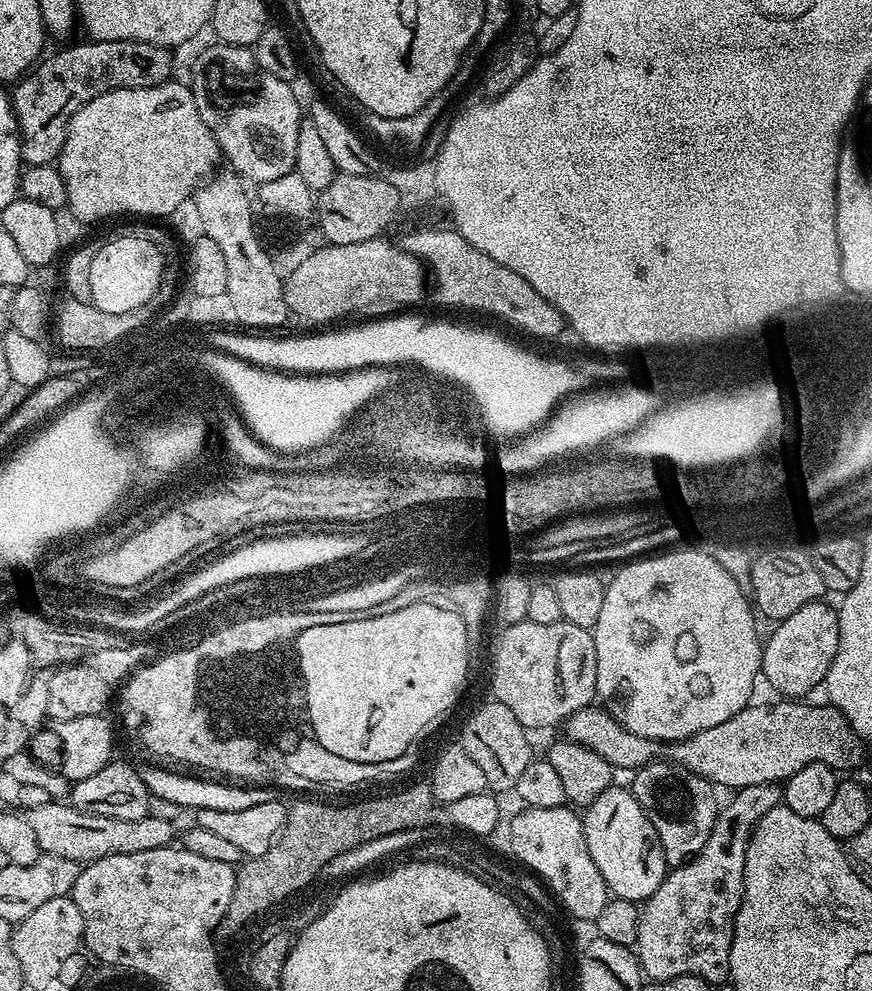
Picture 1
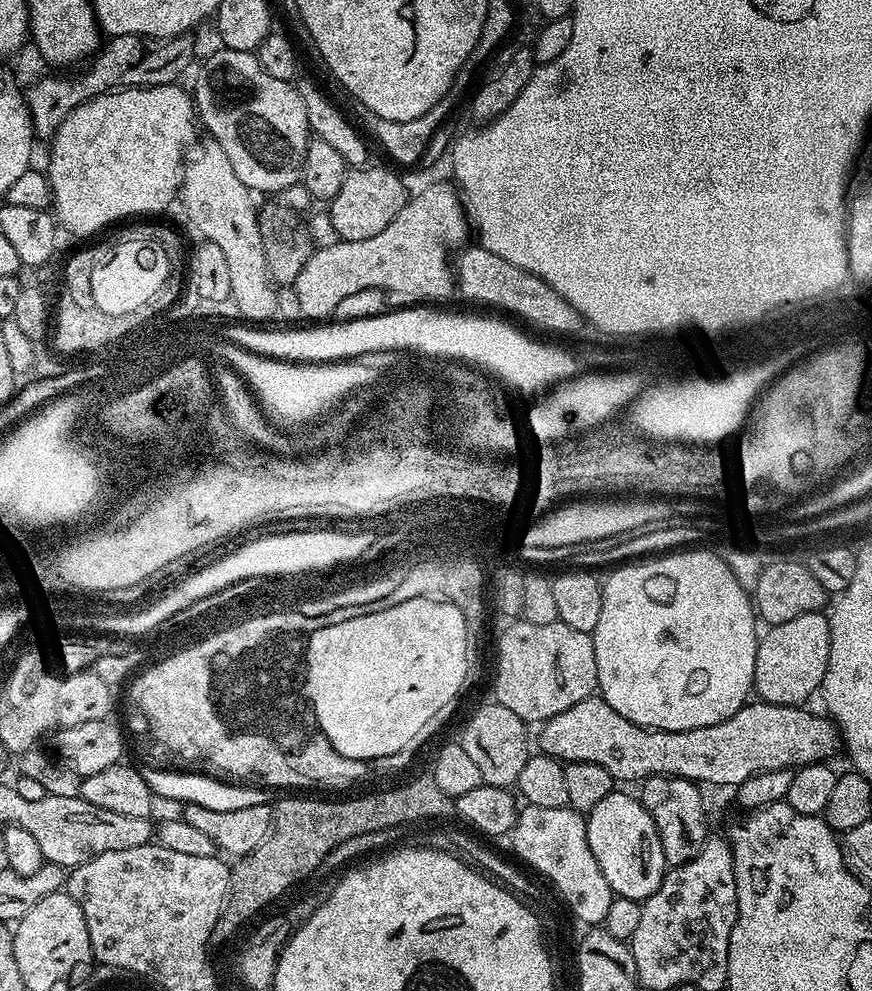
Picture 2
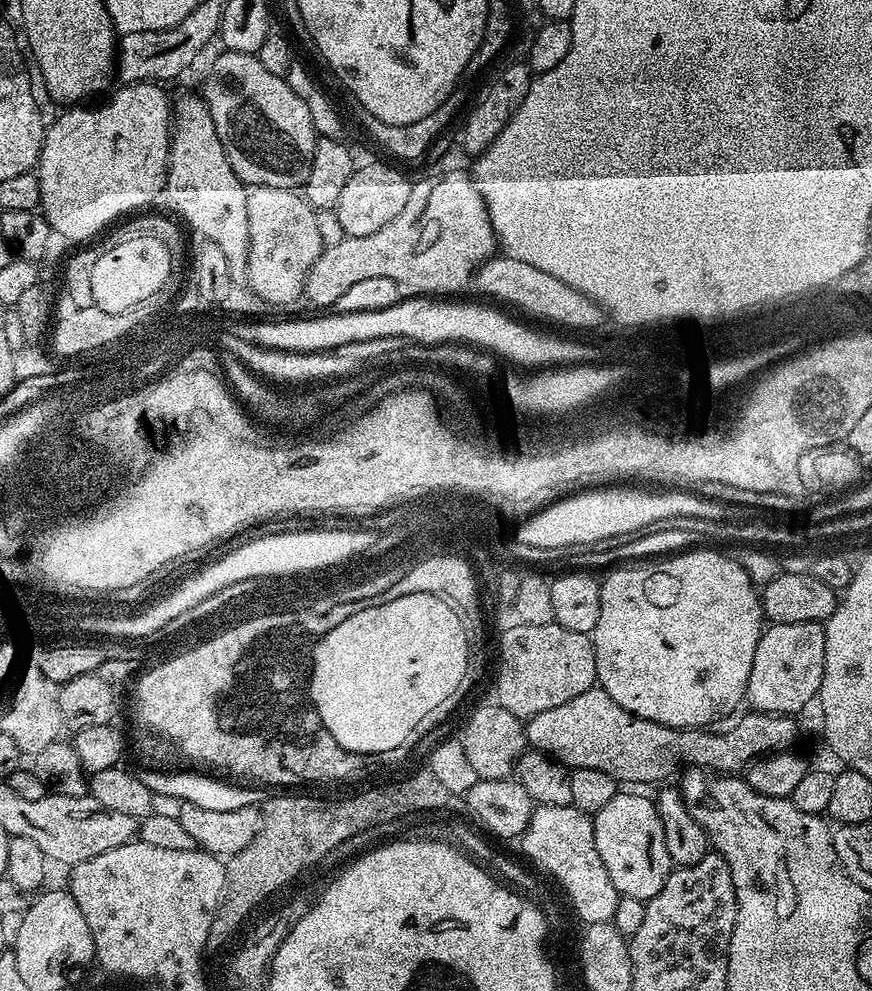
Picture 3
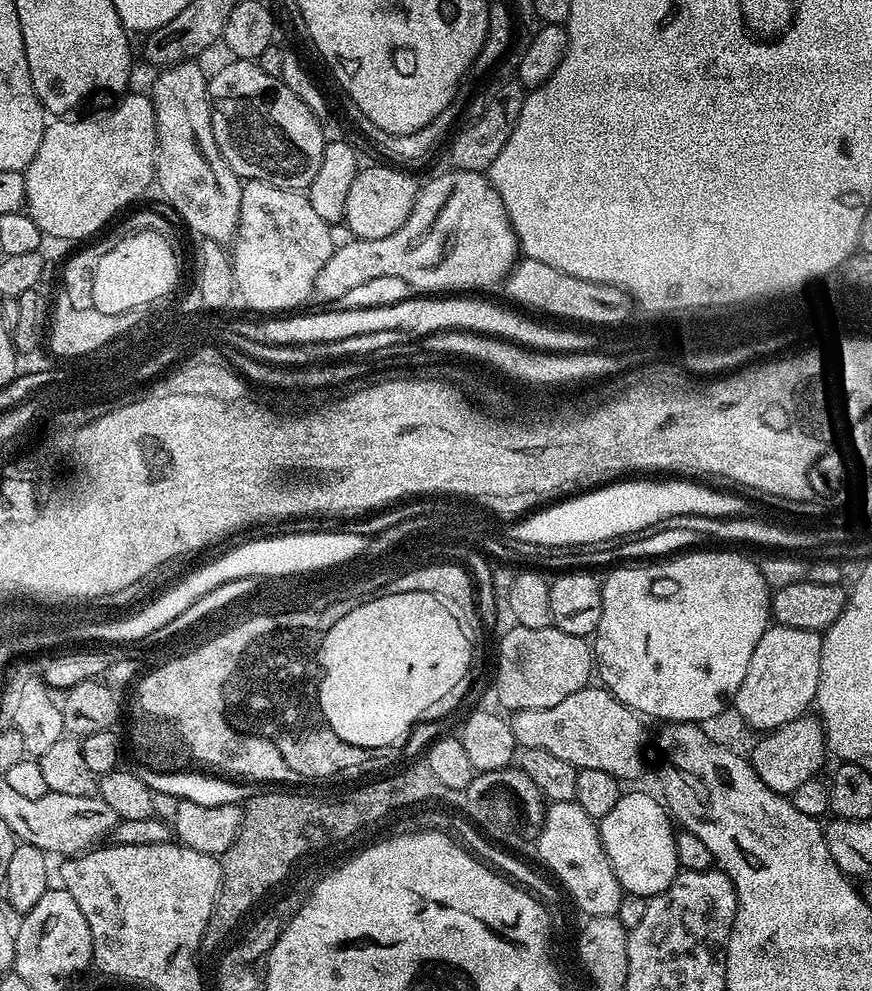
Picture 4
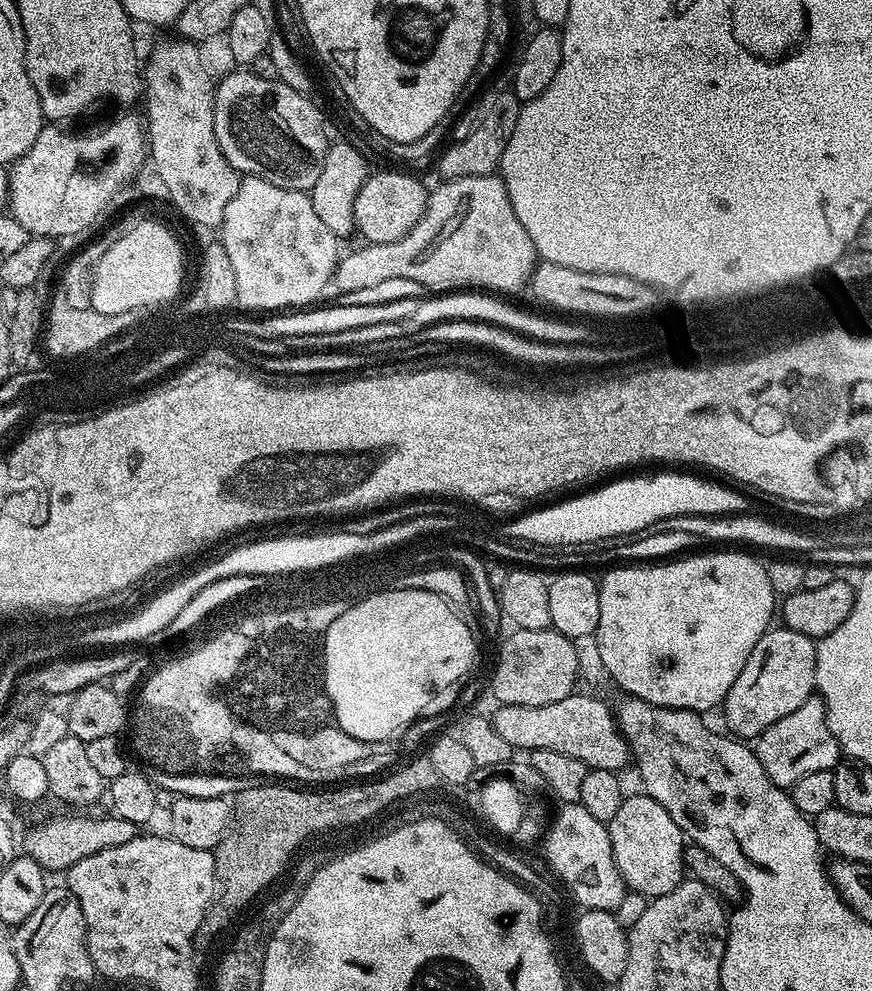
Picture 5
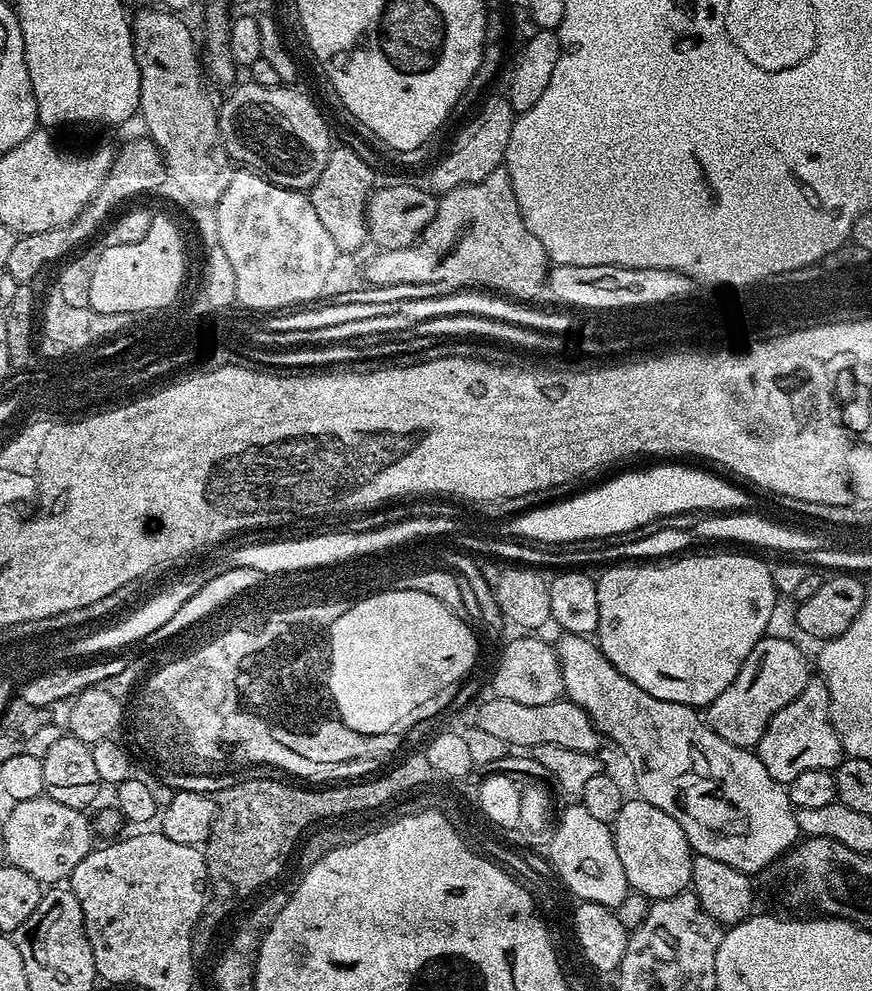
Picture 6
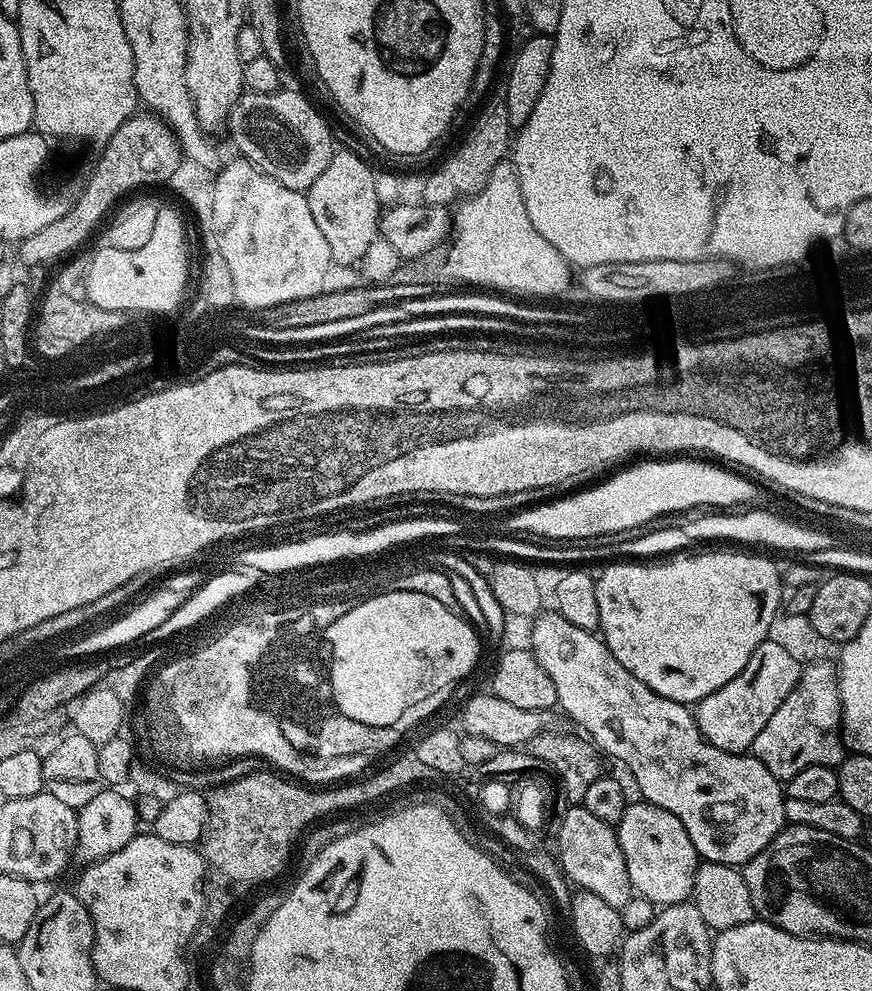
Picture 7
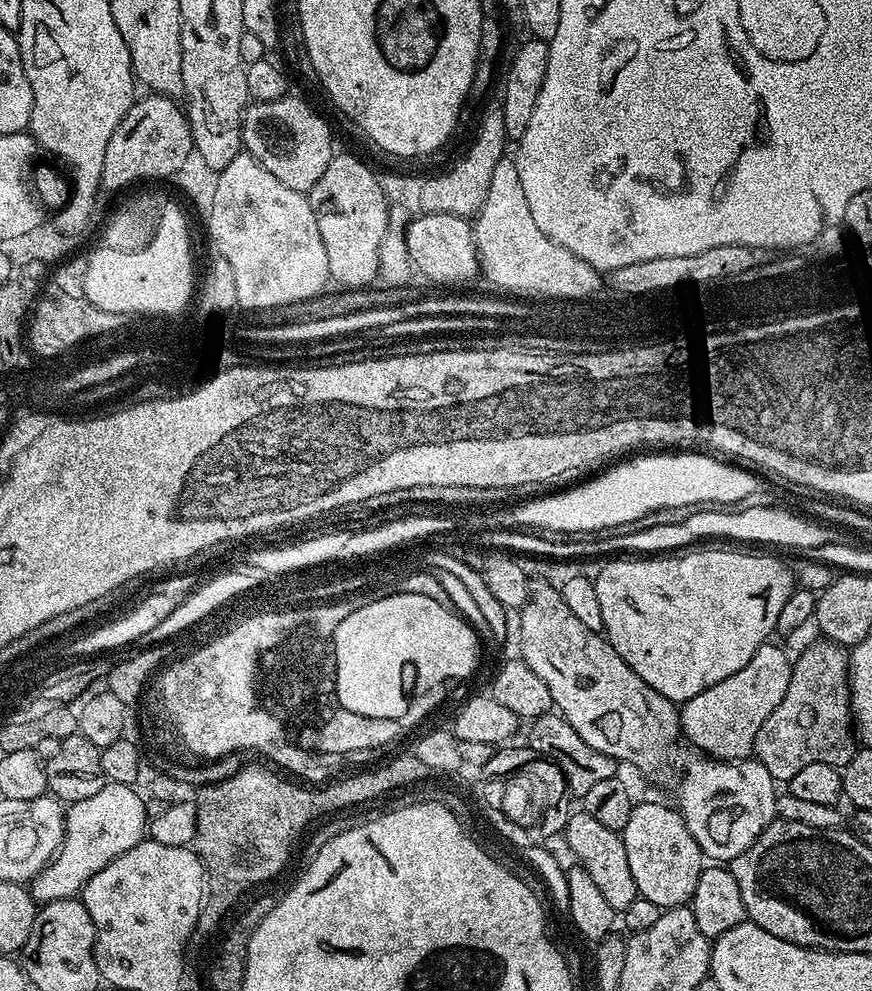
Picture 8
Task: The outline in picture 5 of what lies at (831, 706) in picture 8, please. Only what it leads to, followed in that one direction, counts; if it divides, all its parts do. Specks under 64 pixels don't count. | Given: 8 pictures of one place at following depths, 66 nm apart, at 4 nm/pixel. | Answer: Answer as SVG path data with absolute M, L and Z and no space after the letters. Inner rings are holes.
M818 694L806 698L798 710L786 714L786 718L778 718L774 726L755 737L754 751L758 762L762 762L762 770L766 770L769 778L785 790L791 789L792 784L805 774L814 774L818 770L831 772L842 760L838 742L834 734L830 734L830 726L826 722L824 699Z

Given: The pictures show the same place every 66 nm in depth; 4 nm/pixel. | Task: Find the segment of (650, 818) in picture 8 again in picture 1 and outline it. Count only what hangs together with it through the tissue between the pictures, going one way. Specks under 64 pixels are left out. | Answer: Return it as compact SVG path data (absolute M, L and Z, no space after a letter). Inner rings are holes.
M613 786L602 790L602 794L598 794L583 813L582 819L590 858L594 858L594 866L598 866L598 874L602 874L613 897L643 902L658 890L670 871L664 861L662 842L658 842L658 834L650 818L646 818L642 806L638 806L627 787Z

